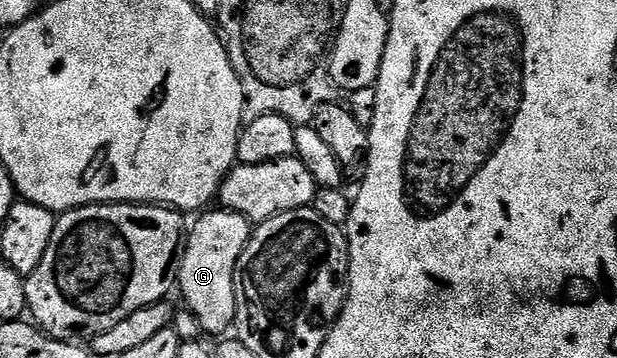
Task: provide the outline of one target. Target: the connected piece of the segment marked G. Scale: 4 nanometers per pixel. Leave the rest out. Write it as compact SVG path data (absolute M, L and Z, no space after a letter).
M222 208L196 218L185 239L177 290L183 293L182 305L197 316L204 335L223 334L235 324L235 269L253 226L245 215Z

